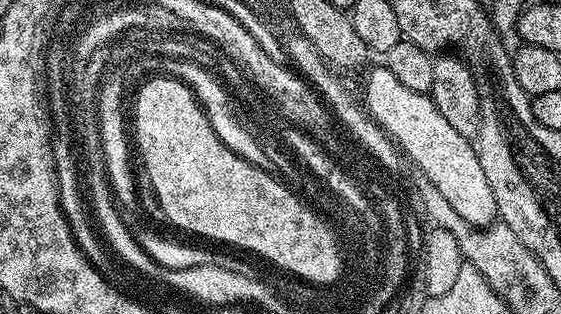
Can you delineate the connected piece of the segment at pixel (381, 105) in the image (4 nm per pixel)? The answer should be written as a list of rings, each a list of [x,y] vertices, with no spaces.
[[[379,64],[376,70],[370,70],[366,71],[366,73],[368,72],[367,83],[363,86],[364,100],[362,99],[361,102],[364,107],[367,107],[368,113],[376,125],[387,133],[388,138],[398,144],[406,157],[408,154],[419,165],[418,173],[422,177],[437,184],[437,188],[445,196],[445,200],[449,200],[449,204],[453,204],[453,208],[463,220],[476,228],[490,226],[492,222],[496,221],[499,209],[493,200],[493,188],[489,188],[489,180],[485,180],[479,152],[473,145],[472,139],[461,136],[461,132],[455,131],[446,122],[445,116],[441,116],[441,112],[437,112],[430,94],[413,92],[410,88],[405,88],[405,84],[401,84],[401,80],[397,80],[397,76],[393,76],[393,72],[389,72],[386,65]]]

